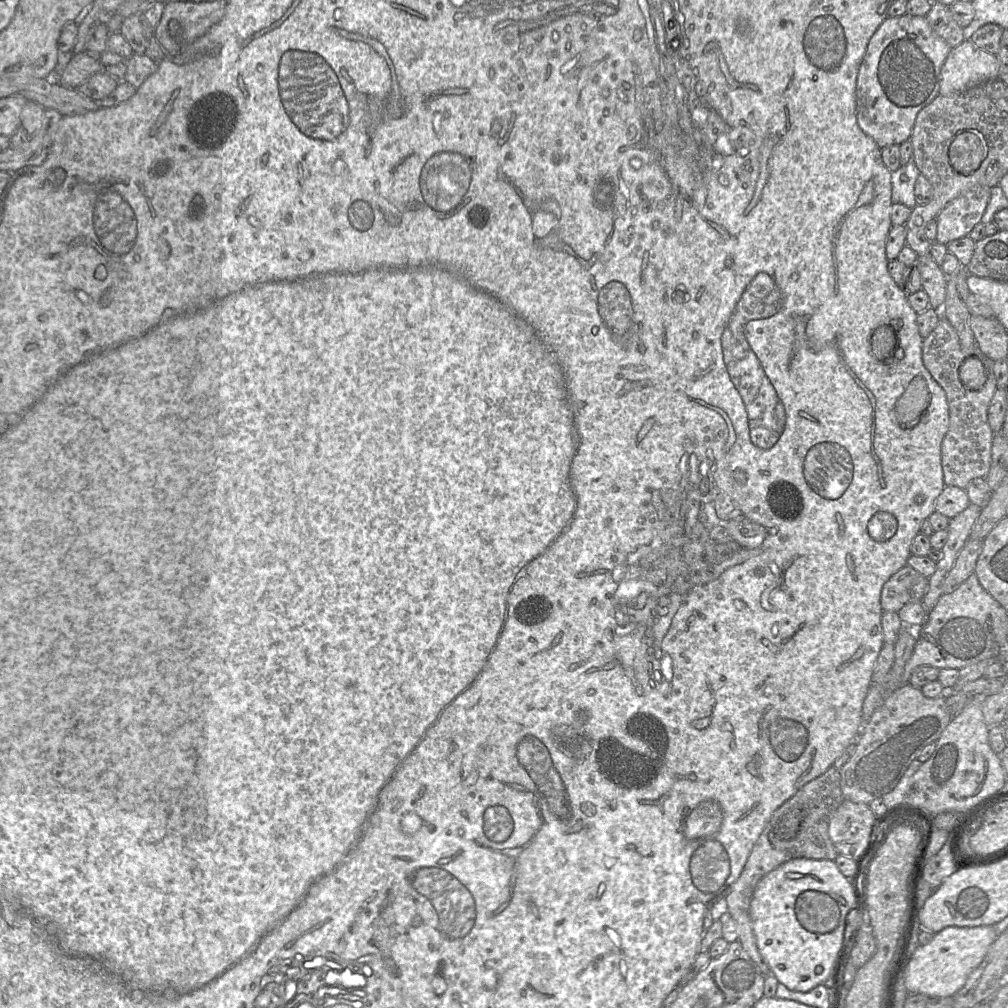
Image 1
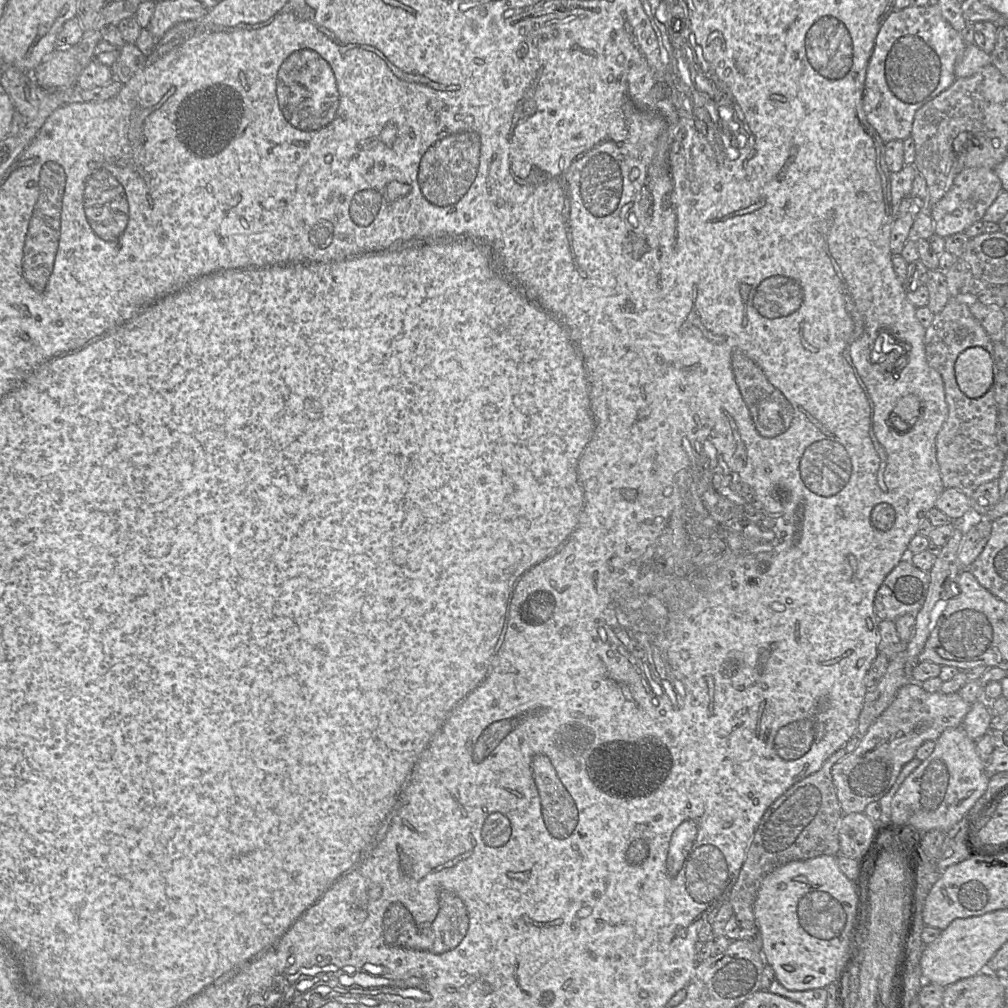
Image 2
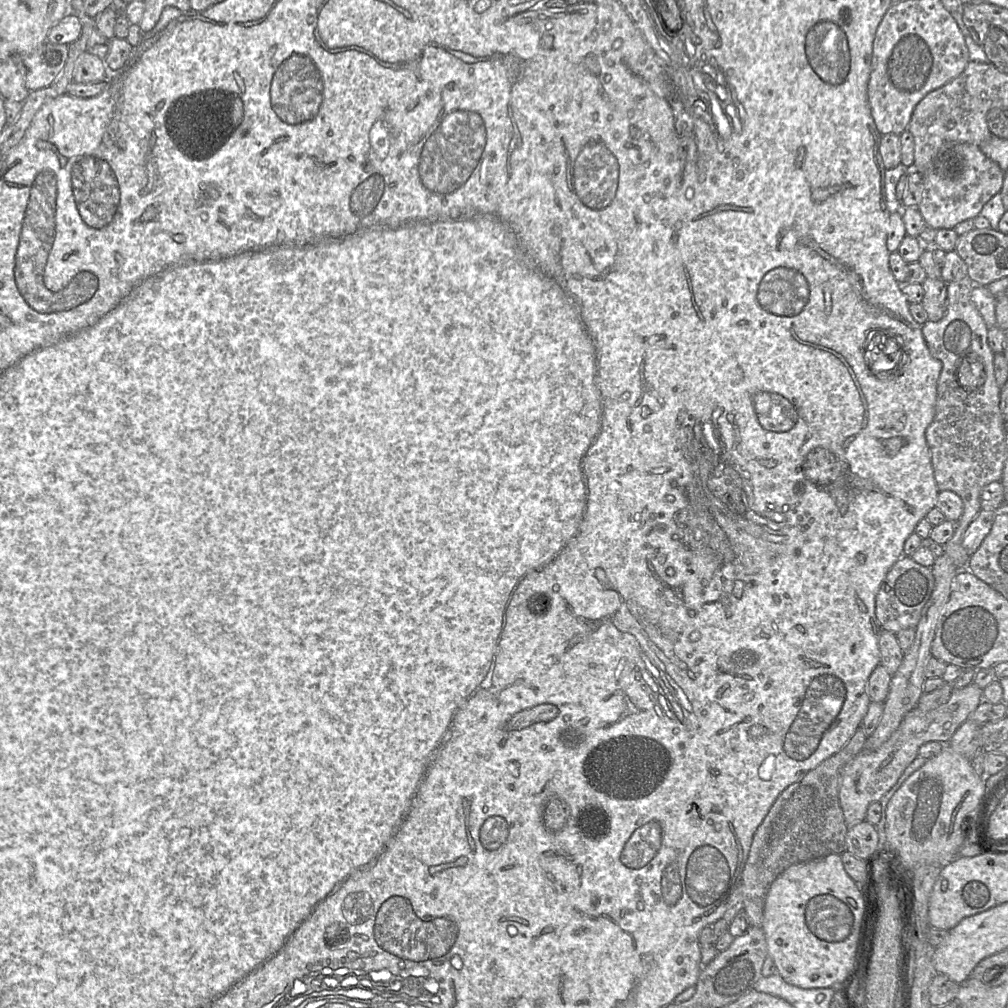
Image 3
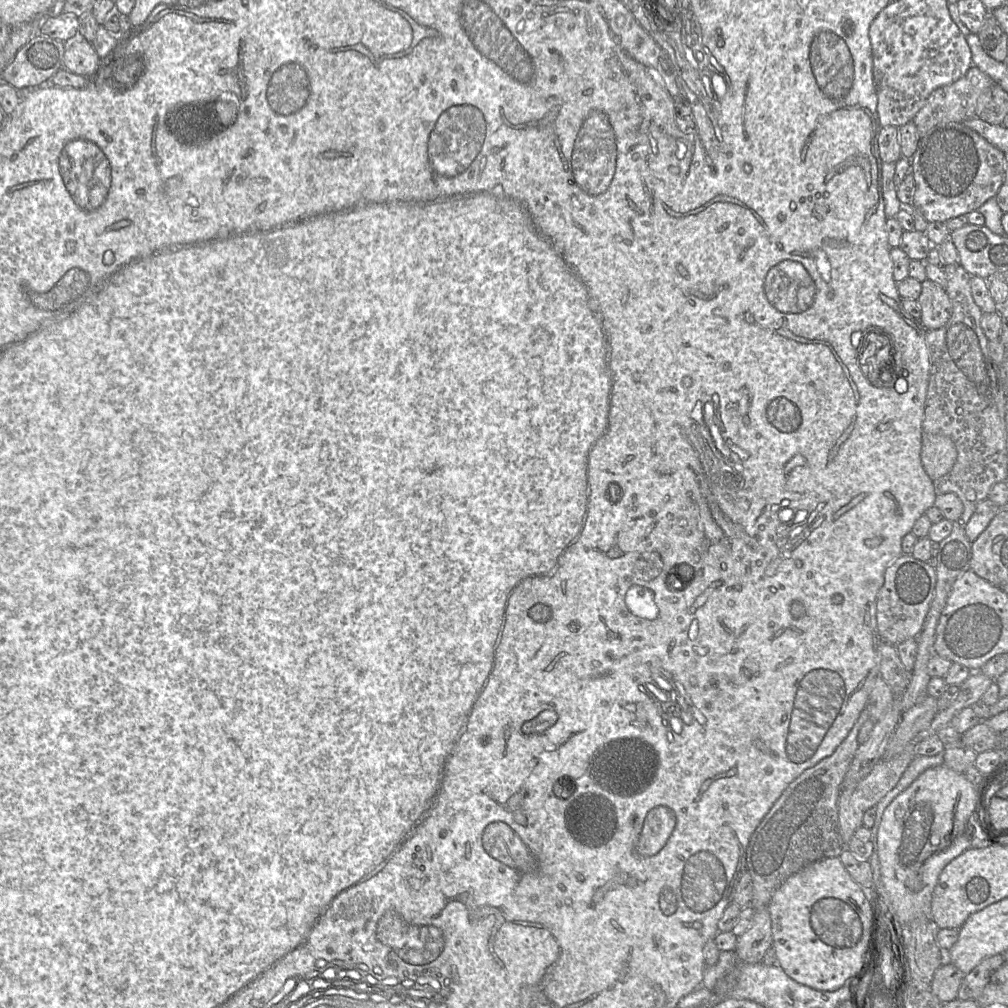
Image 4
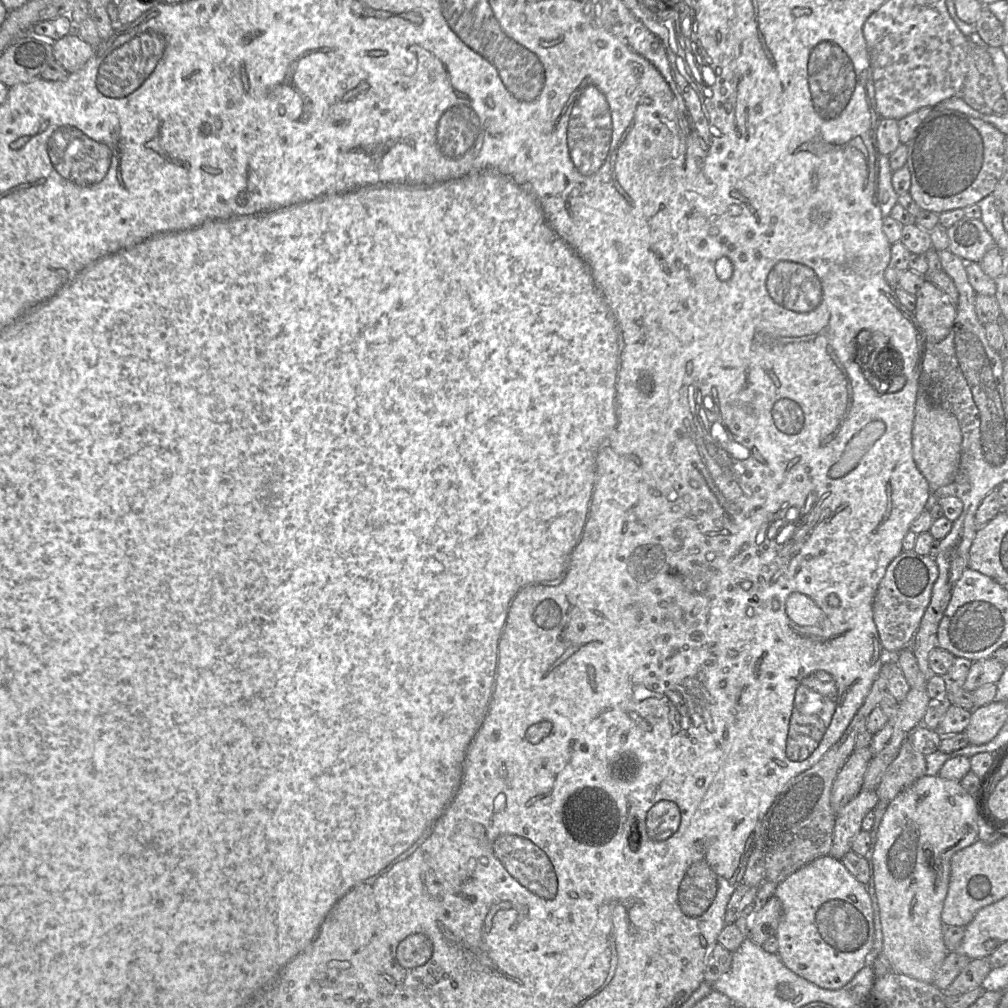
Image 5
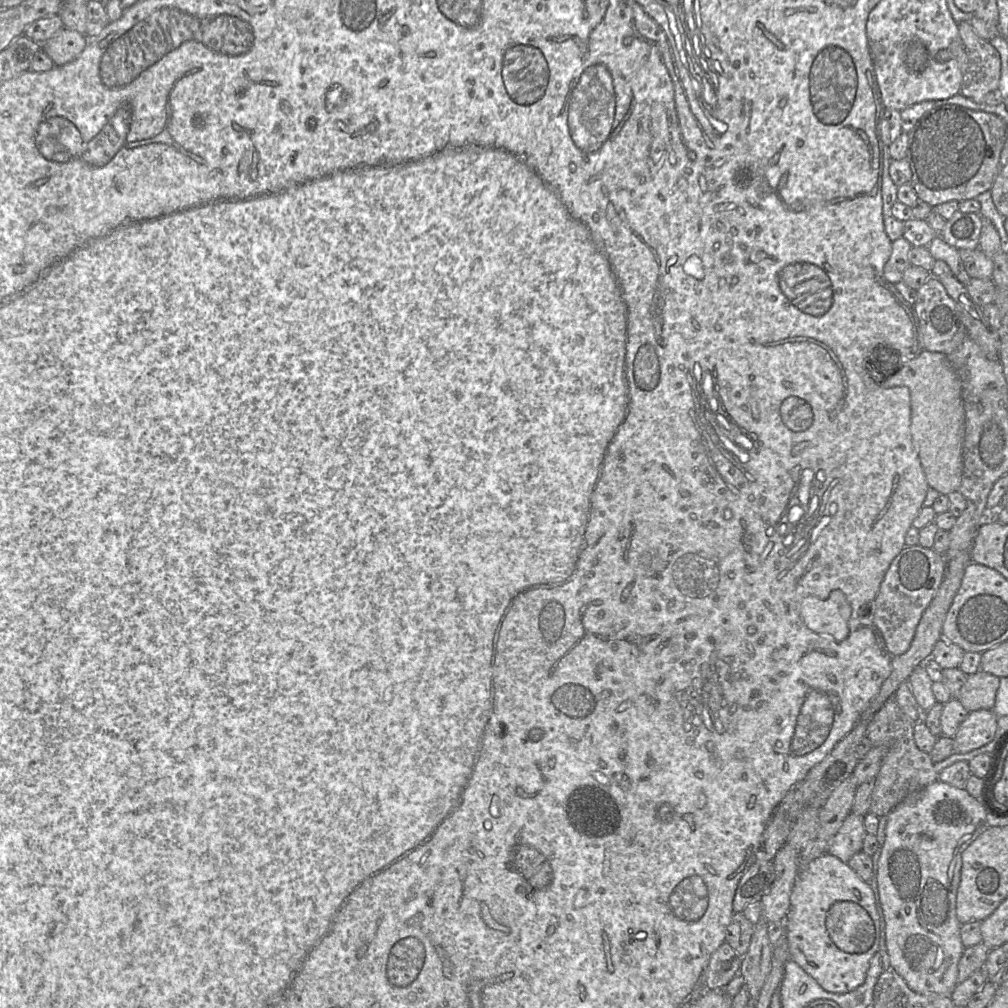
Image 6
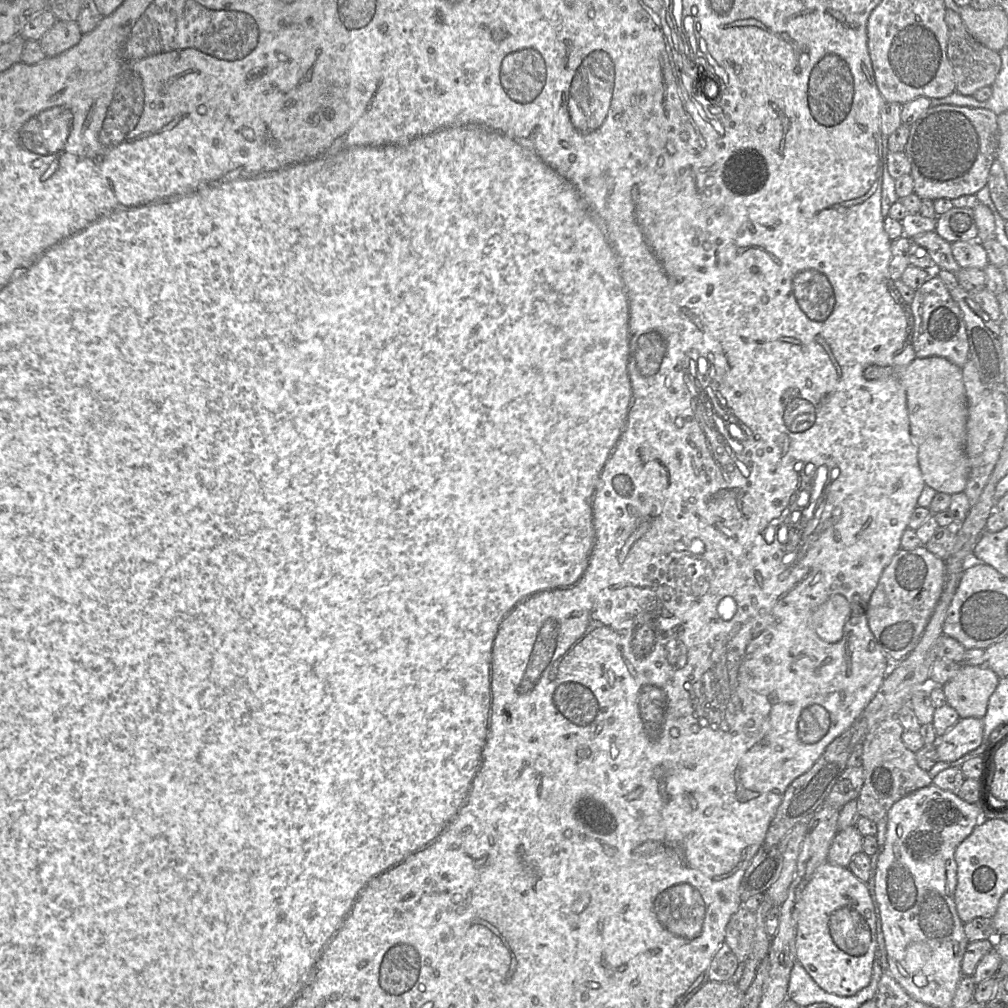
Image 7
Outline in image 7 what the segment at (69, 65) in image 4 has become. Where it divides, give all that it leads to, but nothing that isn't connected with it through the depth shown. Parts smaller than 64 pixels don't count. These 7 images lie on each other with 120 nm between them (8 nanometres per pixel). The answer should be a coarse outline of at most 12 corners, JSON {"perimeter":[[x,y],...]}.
{"perimeter":[[56,20],[39,44],[46,57],[75,46],[76,21]]}

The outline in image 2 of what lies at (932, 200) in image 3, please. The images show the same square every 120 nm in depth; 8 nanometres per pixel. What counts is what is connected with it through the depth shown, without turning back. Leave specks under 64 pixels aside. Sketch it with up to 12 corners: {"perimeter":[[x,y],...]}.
{"perimeter":[[962,170],[930,209],[946,238],[981,221],[1002,189],[993,170]]}

